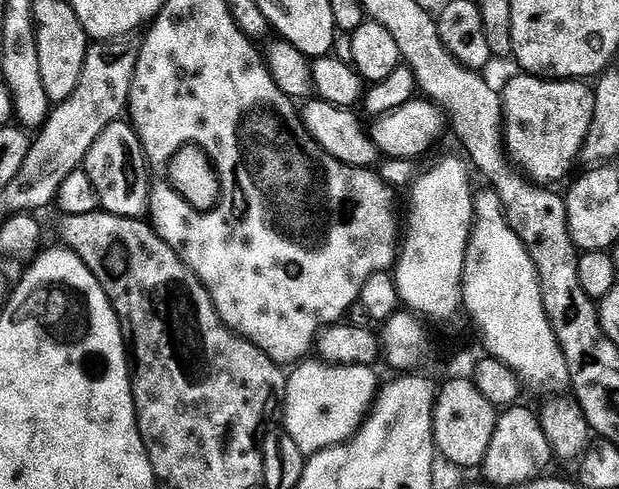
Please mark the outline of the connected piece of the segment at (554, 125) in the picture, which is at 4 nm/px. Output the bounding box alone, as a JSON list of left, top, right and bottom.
[504,74,595,180]

